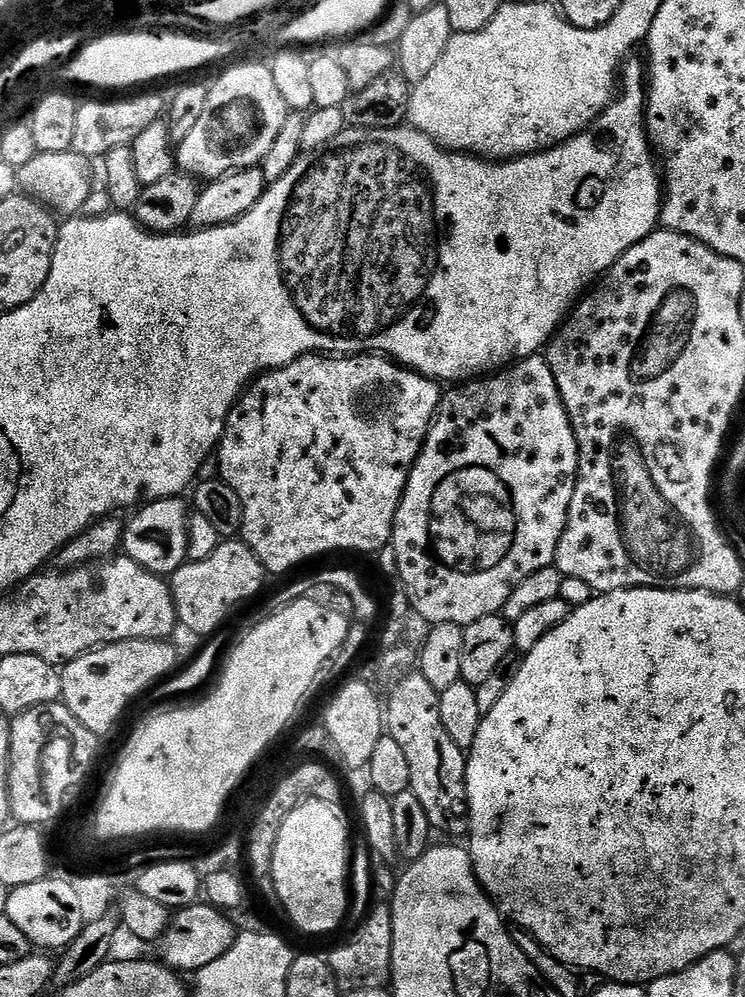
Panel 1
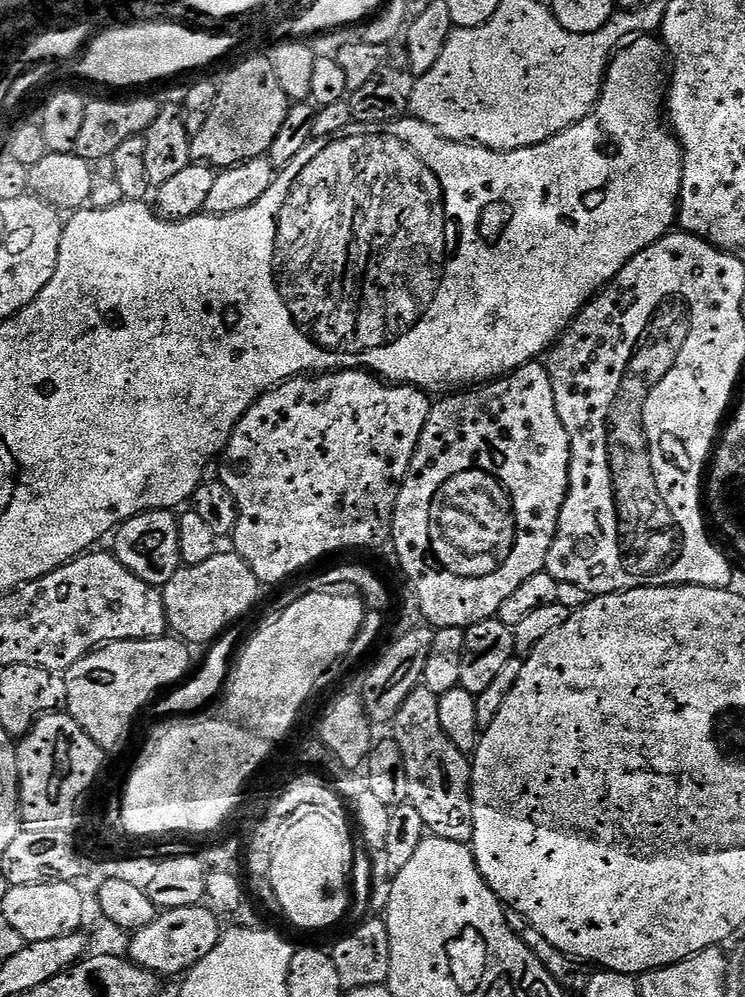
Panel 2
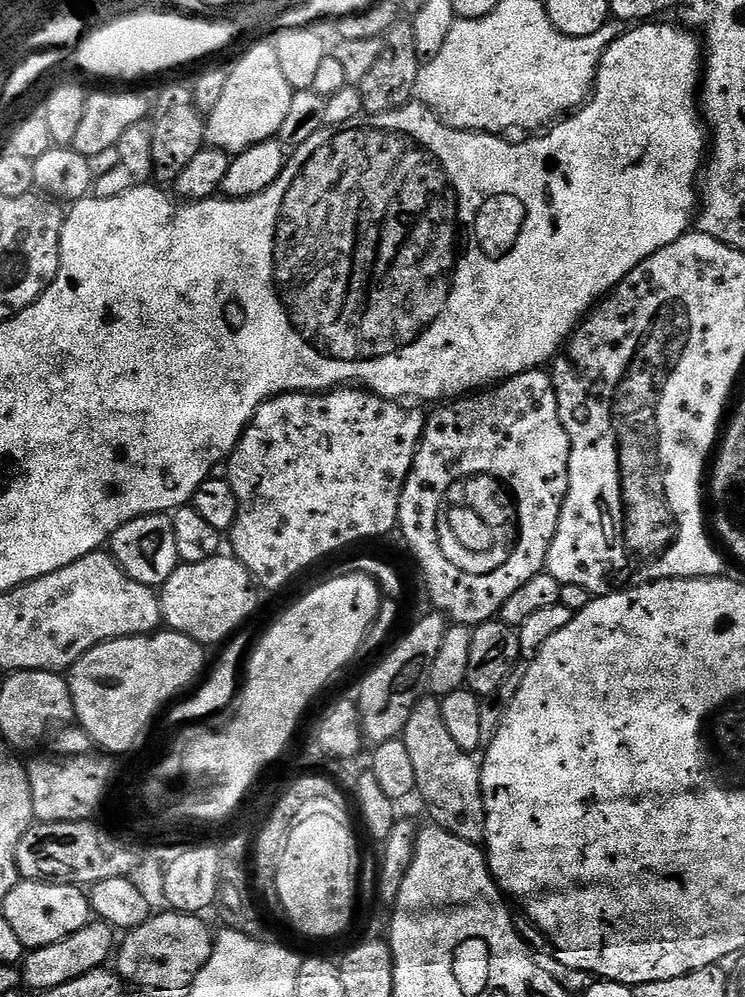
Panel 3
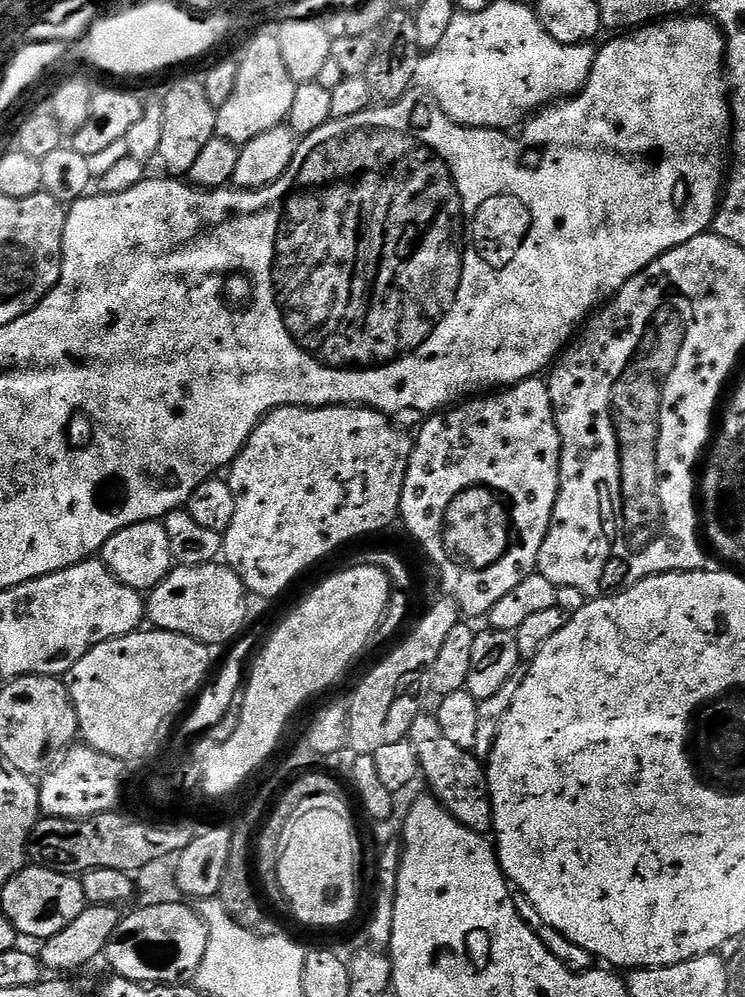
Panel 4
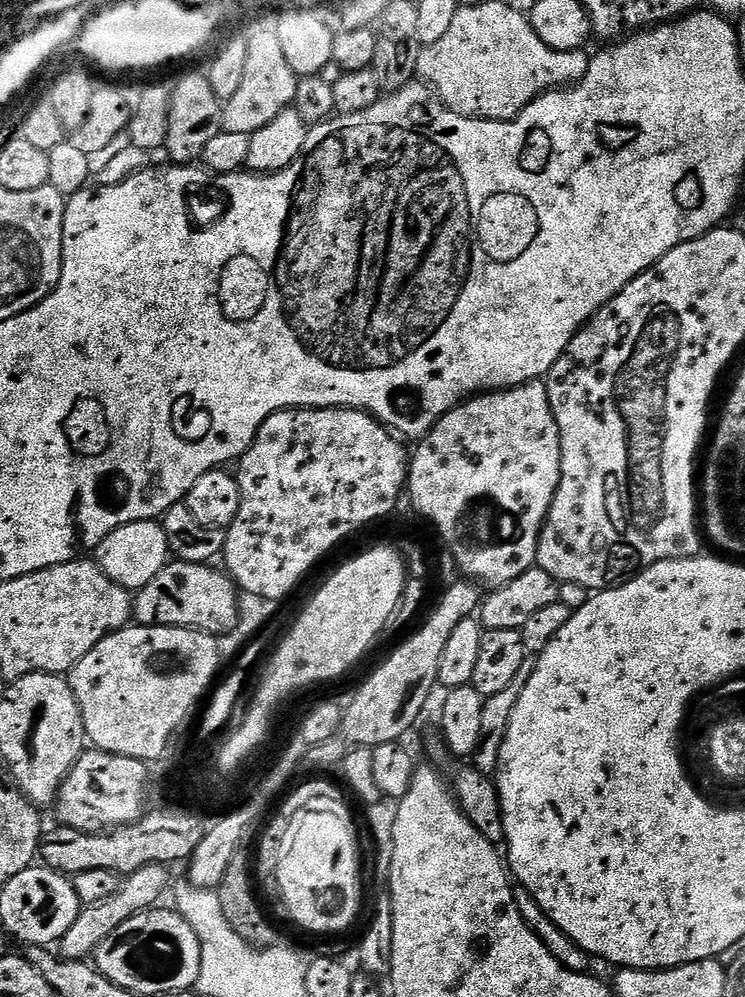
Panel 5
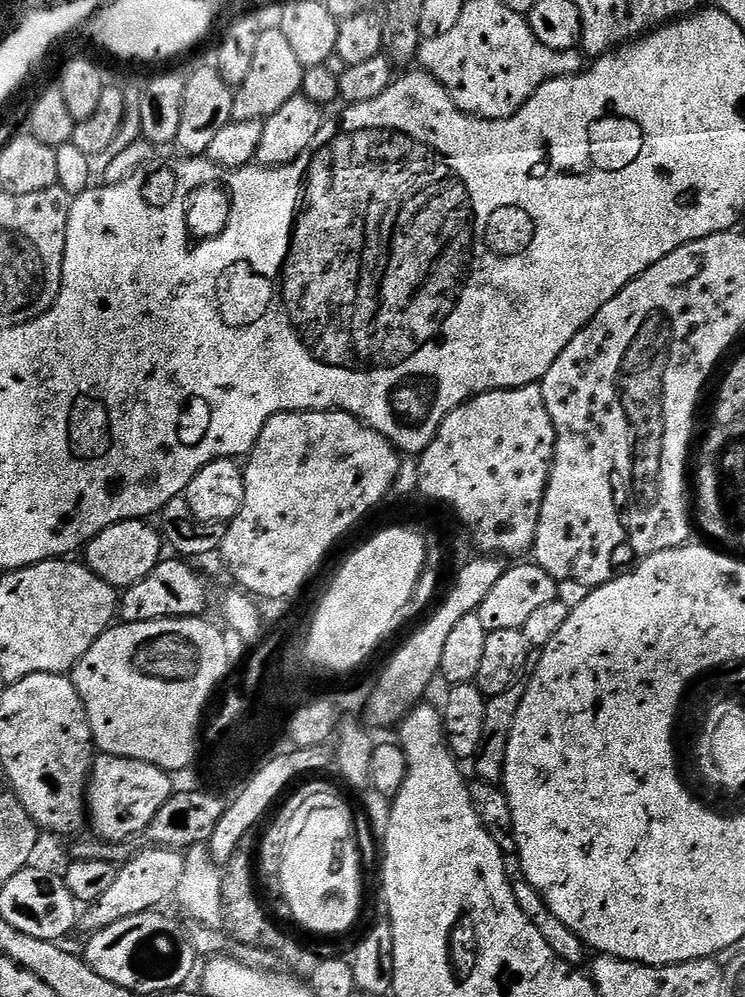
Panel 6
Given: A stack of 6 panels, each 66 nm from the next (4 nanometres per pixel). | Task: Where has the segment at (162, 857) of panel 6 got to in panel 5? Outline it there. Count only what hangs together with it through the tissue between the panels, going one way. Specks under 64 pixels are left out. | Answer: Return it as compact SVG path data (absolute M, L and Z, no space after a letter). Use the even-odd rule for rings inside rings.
M151 864L144 866L142 870L132 873L123 881L122 887L117 896L103 900L100 904L89 904L81 911L79 918L70 926L70 930L59 941L58 948L65 960L87 961L95 953L122 922L134 918L140 912L146 912L149 908L161 903L160 895L168 888L169 869L163 864ZM61 948L61 949L60 949Z

